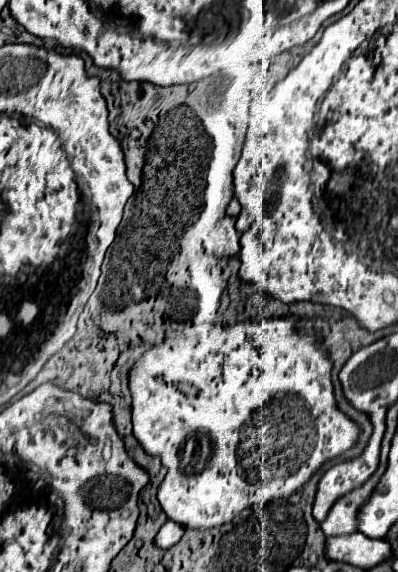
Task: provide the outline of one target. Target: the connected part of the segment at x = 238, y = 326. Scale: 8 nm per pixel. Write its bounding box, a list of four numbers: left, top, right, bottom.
[128,314,360,530]

